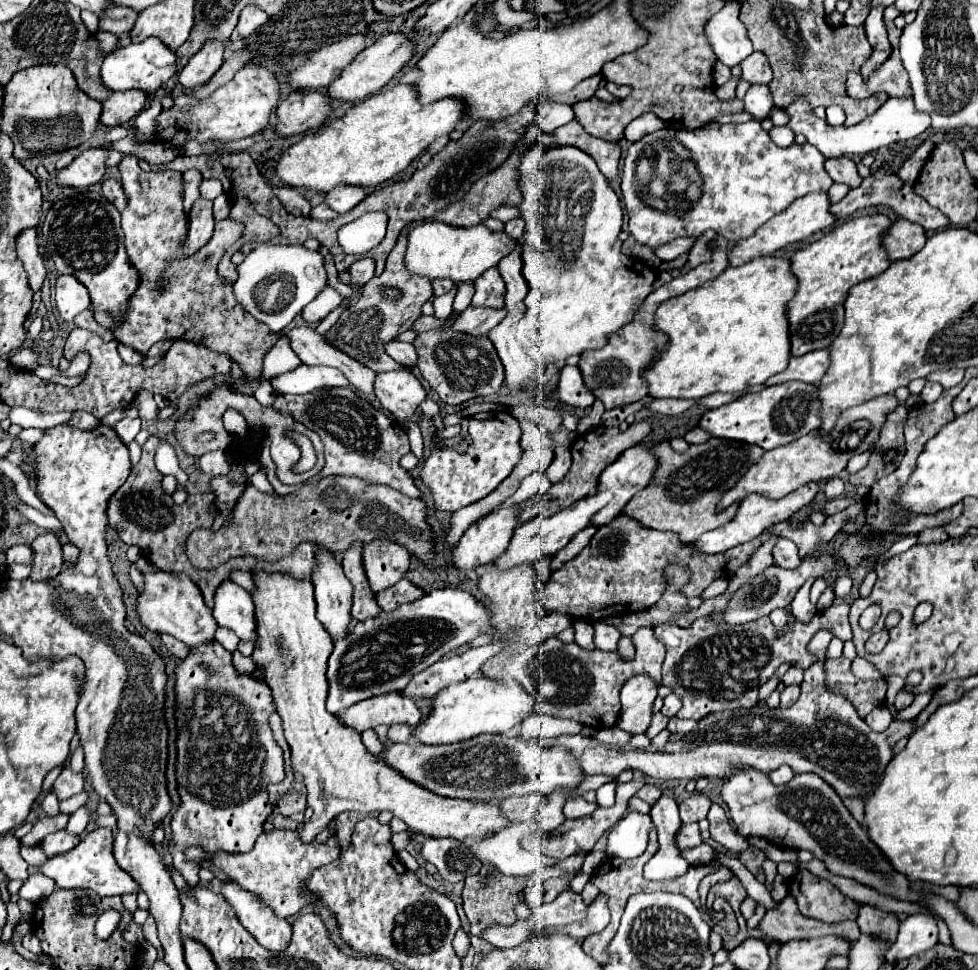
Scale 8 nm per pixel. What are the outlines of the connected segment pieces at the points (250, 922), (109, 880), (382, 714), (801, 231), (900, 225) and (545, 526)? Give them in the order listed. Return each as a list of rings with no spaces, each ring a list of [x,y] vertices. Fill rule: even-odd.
[[[224,883],[222,895],[232,905],[240,923],[250,931],[250,935],[268,951],[280,953],[290,945],[292,925],[286,919],[278,919],[256,895],[248,893],[236,883]]]
[[[98,827],[92,833],[88,833],[72,851],[50,857],[40,867],[38,873],[50,877],[58,889],[92,889],[102,897],[140,891],[140,887],[132,881],[132,877],[128,873],[122,873],[122,869],[116,865],[114,853],[112,853],[112,843],[114,843],[112,831],[106,827]]]
[[[386,693],[380,697],[372,697],[352,705],[350,709],[336,715],[344,725],[350,725],[358,733],[366,729],[374,729],[378,725],[394,725],[404,723],[416,727],[420,721],[420,711],[414,701],[404,699],[400,693]]]
[[[808,193],[800,199],[796,199],[786,211],[782,211],[780,215],[774,215],[770,221],[766,221],[766,225],[762,225],[754,237],[748,237],[740,243],[734,243],[730,253],[728,253],[728,265],[732,267],[738,267],[738,265],[744,265],[756,257],[766,257],[766,255],[772,255],[774,251],[790,245],[790,243],[796,243],[796,241],[802,241],[806,239],[808,235],[820,231],[820,229],[826,229],[830,225],[836,223],[836,217],[828,213],[828,207],[830,207],[830,201],[828,201],[828,195],[826,193]]]
[[[896,219],[894,225],[882,235],[884,235],[882,243],[890,257],[890,263],[900,261],[900,259],[910,259],[926,243],[926,233],[922,225],[910,223],[906,219]]]
[[[610,493],[588,495],[582,501],[576,501],[574,505],[570,505],[568,509],[562,509],[562,511],[554,513],[552,517],[536,517],[536,519],[530,519],[530,521],[518,525],[518,529],[514,529],[510,545],[506,547],[502,557],[498,557],[494,561],[494,565],[498,569],[506,571],[506,569],[512,569],[512,567],[518,567],[518,565],[532,565],[532,563],[536,563],[538,559],[542,559],[546,555],[554,555],[558,549],[562,549],[574,537],[574,533],[588,527],[590,517],[594,513],[598,513],[598,509],[602,509],[610,501],[610,497],[612,497]]]

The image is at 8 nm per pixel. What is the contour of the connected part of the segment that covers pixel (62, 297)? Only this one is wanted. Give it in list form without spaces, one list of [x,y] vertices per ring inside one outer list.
[[[58,275],[54,285],[54,299],[58,313],[64,321],[72,321],[78,313],[90,307],[90,297],[86,287],[72,275]]]

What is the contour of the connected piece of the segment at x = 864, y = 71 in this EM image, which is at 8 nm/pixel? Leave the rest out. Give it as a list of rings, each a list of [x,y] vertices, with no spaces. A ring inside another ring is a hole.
[[[874,50],[870,58],[864,63],[864,65],[862,65],[862,68],[860,69],[861,74],[864,75],[864,77],[868,77],[868,75],[870,75],[874,69],[878,69],[878,67],[880,67],[888,57],[888,51]]]

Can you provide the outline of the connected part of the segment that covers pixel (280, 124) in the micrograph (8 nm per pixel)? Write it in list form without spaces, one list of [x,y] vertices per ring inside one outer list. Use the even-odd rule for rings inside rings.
[[[294,91],[276,107],[274,133],[292,137],[320,127],[330,115],[332,105],[322,91]]]

